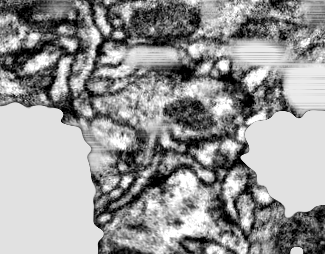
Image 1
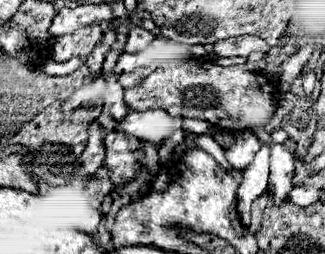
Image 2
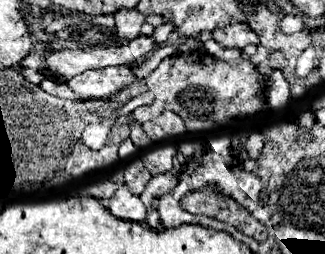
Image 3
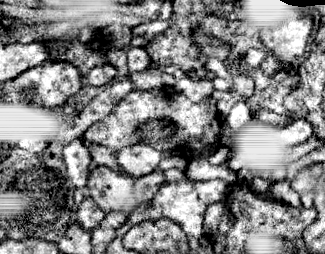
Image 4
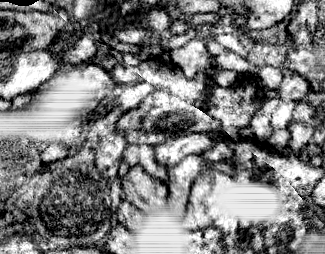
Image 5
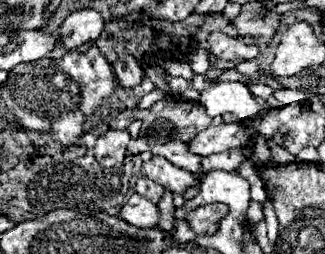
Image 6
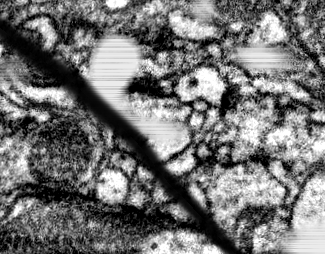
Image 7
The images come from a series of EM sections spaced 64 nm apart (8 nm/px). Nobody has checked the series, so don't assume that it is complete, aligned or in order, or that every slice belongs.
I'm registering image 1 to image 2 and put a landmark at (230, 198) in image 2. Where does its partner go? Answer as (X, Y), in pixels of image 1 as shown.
(214, 200)

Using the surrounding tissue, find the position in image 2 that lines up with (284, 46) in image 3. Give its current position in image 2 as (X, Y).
(289, 51)

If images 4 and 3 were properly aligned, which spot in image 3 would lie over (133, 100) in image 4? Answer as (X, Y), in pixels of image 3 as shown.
(165, 67)

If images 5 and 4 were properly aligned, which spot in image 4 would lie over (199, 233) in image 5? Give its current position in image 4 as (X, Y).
(159, 223)

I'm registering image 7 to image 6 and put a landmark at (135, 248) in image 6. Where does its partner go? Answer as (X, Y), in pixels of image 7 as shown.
(100, 235)

